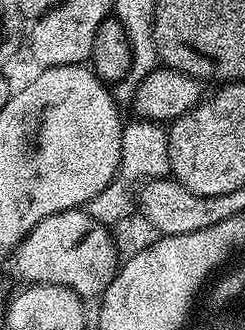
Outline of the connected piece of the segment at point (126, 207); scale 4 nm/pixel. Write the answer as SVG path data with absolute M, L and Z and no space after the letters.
M133 119L122 126L120 141L120 165L111 184L94 199L88 201L86 212L97 222L113 227L121 220L134 214L136 200L132 197L133 186L148 180L157 180L170 174L169 139L166 128L158 122Z

